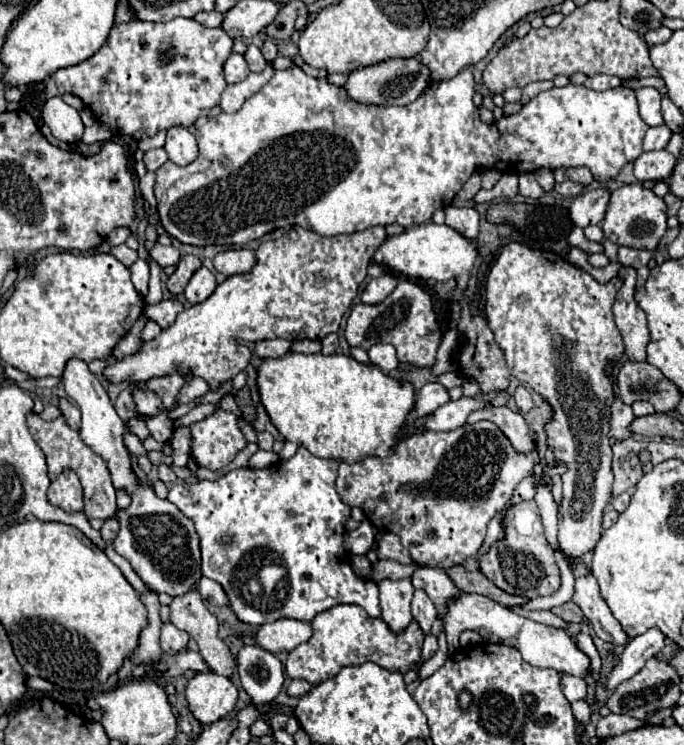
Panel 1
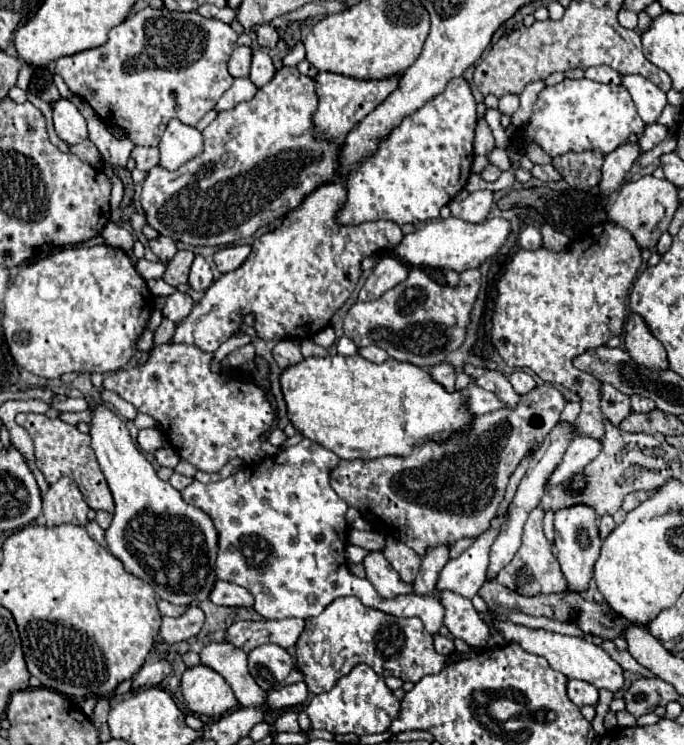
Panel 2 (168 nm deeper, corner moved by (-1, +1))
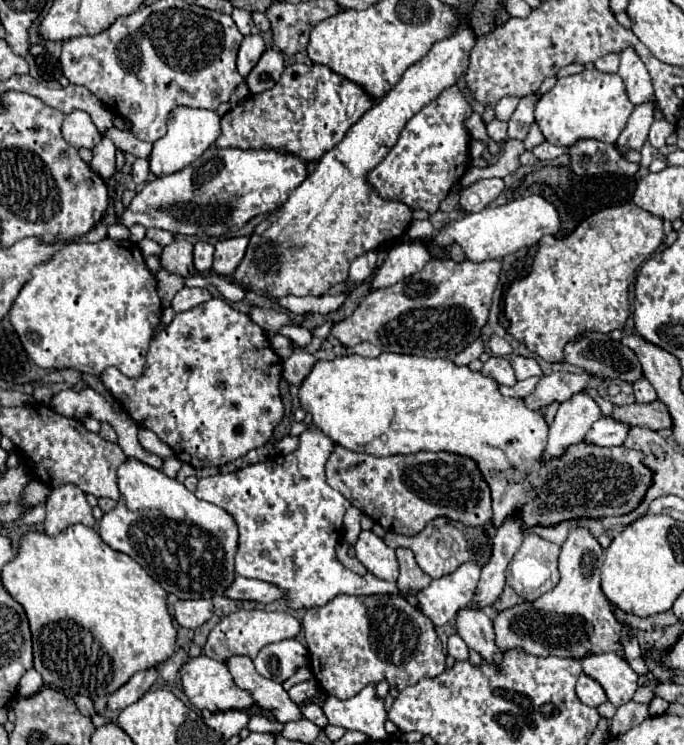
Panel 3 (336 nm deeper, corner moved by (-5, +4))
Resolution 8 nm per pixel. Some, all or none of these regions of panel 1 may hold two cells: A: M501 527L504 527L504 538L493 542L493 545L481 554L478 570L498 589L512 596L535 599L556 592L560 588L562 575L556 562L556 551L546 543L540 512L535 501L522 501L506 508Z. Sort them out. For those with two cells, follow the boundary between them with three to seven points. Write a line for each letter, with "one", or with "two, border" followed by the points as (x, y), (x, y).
A: one

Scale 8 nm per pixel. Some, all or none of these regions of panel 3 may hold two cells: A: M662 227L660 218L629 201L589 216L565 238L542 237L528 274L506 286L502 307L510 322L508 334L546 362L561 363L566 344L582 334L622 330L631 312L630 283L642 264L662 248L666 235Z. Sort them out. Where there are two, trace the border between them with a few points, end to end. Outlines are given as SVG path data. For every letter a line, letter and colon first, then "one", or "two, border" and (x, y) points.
A: one

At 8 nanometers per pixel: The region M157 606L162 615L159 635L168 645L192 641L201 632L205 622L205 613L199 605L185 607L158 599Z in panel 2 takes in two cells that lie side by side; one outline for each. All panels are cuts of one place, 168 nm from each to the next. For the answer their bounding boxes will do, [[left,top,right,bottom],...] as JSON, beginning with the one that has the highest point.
[[157,599,187,617],[159,605,205,645]]

